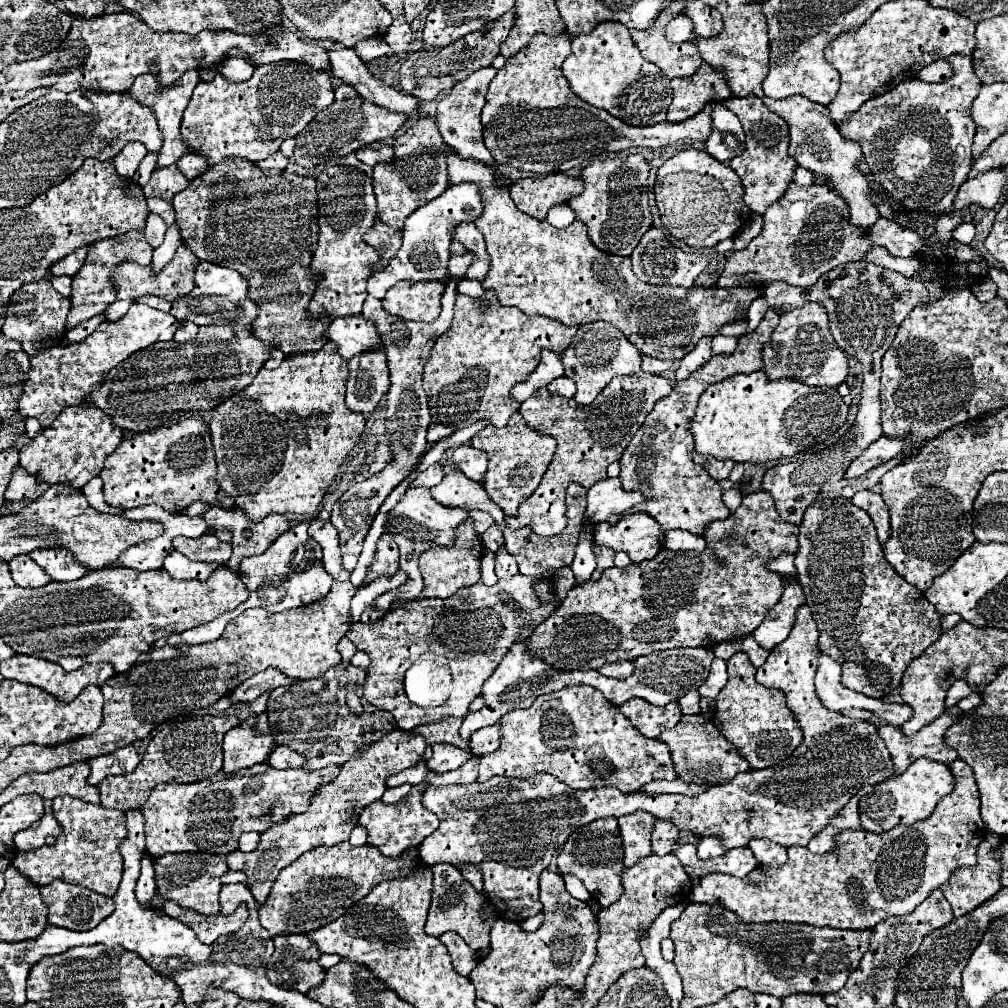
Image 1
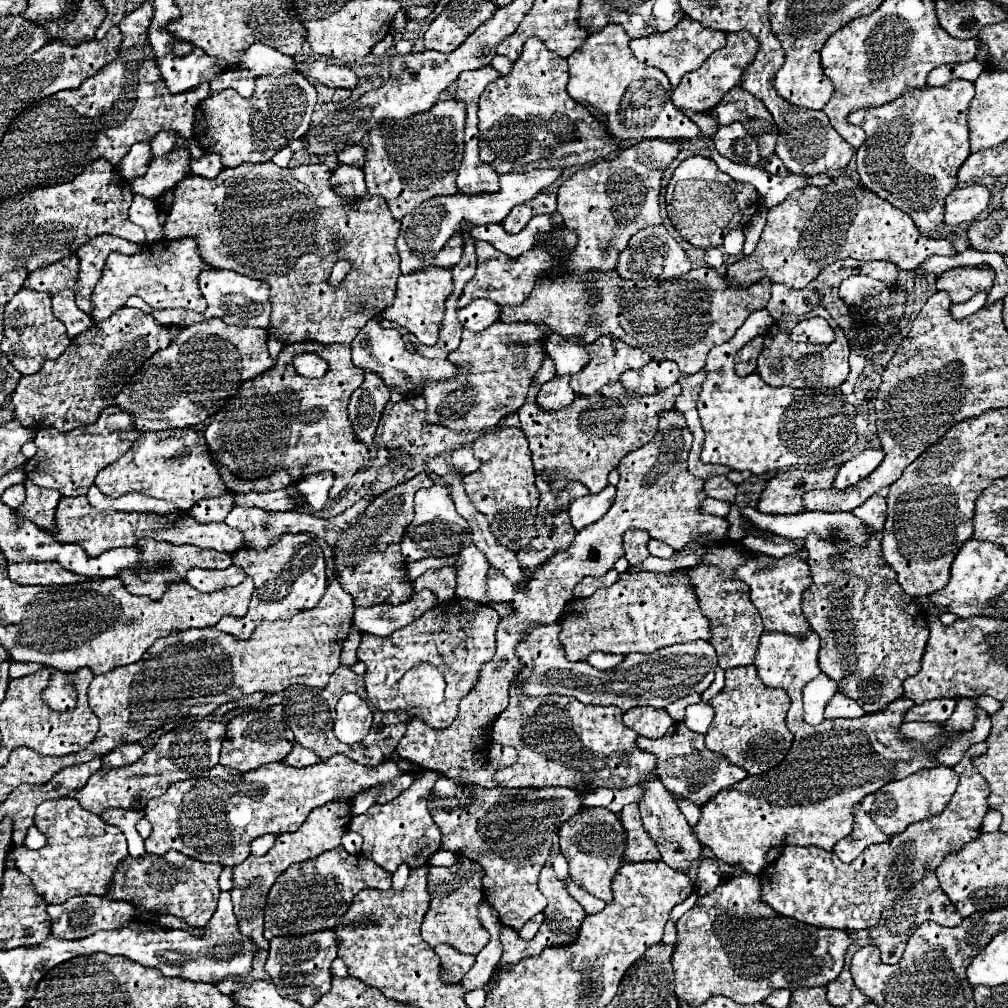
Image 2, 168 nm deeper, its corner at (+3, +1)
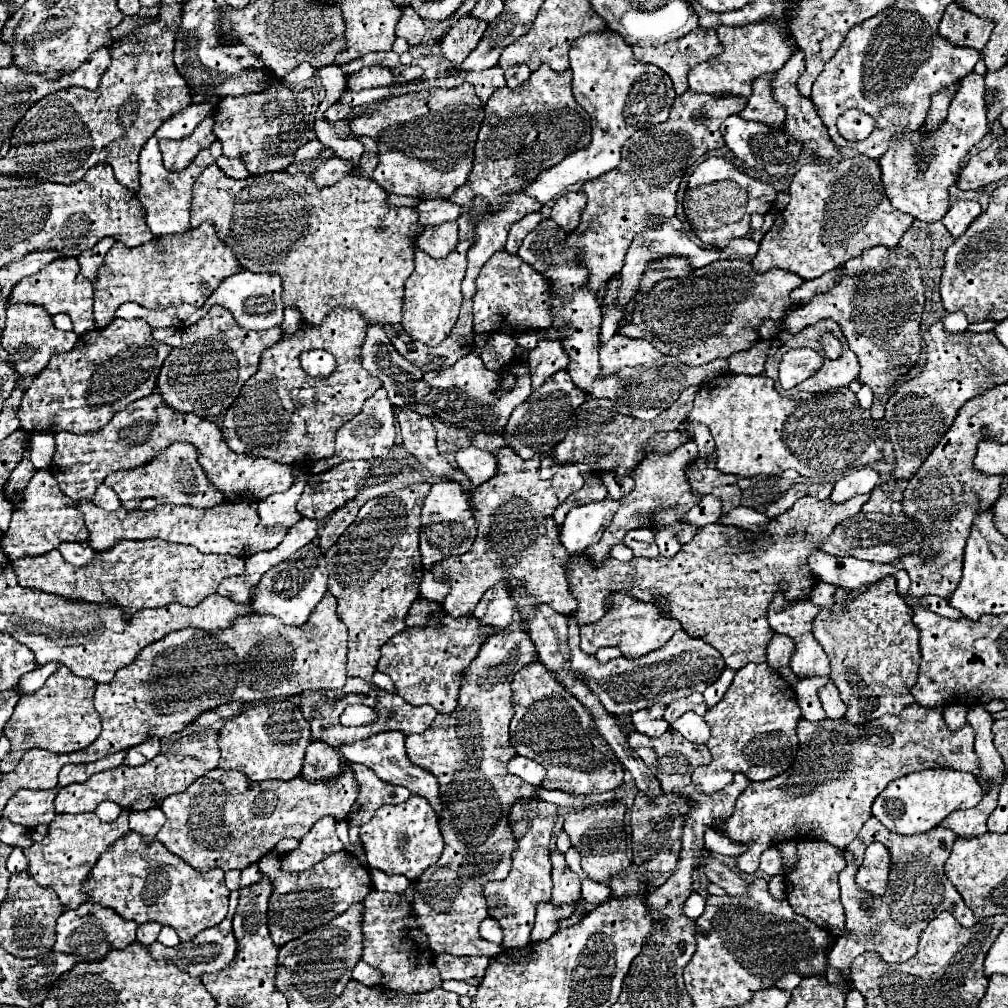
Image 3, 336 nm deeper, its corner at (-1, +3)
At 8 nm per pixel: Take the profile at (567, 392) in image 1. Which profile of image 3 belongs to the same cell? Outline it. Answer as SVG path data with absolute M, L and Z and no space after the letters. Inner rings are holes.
M565 370L553 374L543 386L531 392L531 396L519 404L507 426L503 428L503 436L509 448L517 452L521 458L531 458L535 454L551 454L555 446L565 438L567 430L571 428L573 412L585 402L585 392L581 392L571 380Z

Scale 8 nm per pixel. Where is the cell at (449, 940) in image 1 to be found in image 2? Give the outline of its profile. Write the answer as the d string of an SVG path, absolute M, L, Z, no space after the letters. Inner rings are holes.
M439 944L435 952L441 958L441 972L443 972L441 978L445 978L447 982L459 982L475 962L475 956L463 954L449 944Z

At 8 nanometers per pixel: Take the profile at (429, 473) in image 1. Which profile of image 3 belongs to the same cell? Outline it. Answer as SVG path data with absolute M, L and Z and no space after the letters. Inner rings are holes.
M413 484L403 490L373 498L365 502L355 518L355 522L345 530L343 536L325 552L327 572L329 572L329 594L337 600L337 614L347 624L349 630L349 652L347 652L347 676L363 678L373 686L371 676L377 670L379 650L395 634L405 630L405 616L413 600L419 594L419 582L423 578L423 564L419 554L419 530L421 530L421 506L429 494L431 484Z

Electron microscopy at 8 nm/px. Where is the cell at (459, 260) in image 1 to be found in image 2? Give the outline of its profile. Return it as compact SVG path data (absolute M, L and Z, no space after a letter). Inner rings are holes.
M455 232L451 236L451 240L445 244L445 248L437 254L435 258L435 264L437 266L443 266L443 268L451 268L453 264L457 264L463 256L463 240L459 236L459 232Z

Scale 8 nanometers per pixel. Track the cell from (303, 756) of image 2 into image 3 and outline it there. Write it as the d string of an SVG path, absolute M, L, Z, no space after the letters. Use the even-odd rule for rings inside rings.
M311 742L305 754L303 776L305 780L335 780L341 774L337 750L325 742Z

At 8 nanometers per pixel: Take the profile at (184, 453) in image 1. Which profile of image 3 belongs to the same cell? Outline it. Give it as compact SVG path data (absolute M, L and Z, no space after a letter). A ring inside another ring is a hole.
M171 444L153 464L147 464L145 468L135 468L133 472L115 472L109 474L105 480L107 486L111 486L125 510L139 510L141 500L155 498L157 502L169 502L169 504L187 504L193 508L213 508L221 504L225 498L213 484L209 484L203 468L197 464L197 452L193 444Z

